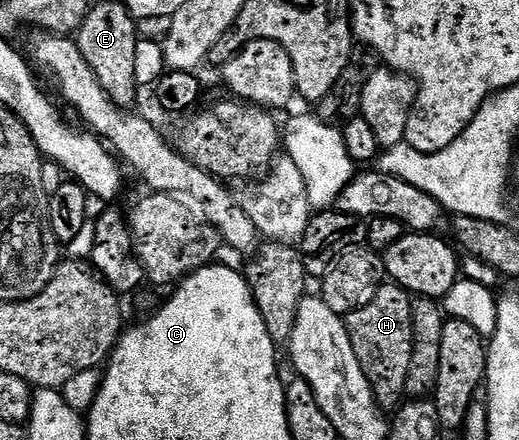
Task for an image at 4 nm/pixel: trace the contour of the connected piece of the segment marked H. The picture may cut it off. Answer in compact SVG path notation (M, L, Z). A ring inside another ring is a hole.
M385 282L369 306L353 310L345 318L347 333L353 342L353 354L357 354L357 362L361 362L361 370L365 370L375 400L383 410L398 409L407 396L409 362L413 362L412 299L412 293L398 284Z

